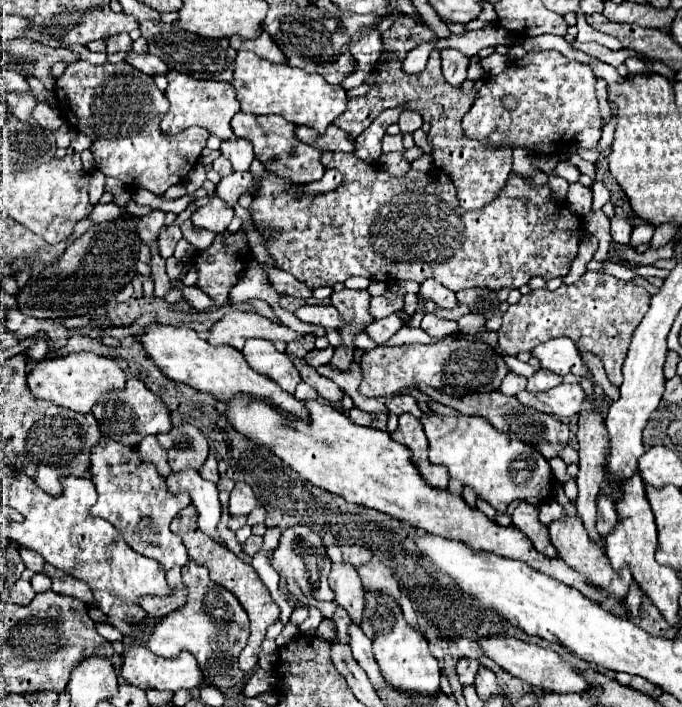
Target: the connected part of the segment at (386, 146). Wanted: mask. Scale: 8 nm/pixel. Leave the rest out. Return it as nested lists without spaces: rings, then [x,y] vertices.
[[[384,136],[382,140],[382,152],[394,152],[394,150],[404,150],[402,146],[402,136]]]

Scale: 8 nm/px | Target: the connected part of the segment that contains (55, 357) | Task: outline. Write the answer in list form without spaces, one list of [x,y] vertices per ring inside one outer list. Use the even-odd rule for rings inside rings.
[[[72,352],[72,354],[50,354],[38,362],[28,374],[28,386],[36,398],[46,398],[58,406],[74,412],[90,412],[104,390],[122,388],[126,382],[124,372],[112,358],[98,356],[94,352]]]

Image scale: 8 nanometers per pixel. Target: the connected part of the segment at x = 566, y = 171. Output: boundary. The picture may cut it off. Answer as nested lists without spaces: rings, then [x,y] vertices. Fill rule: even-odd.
[[[560,162],[558,168],[556,168],[556,174],[566,178],[568,182],[578,182],[578,176],[580,176],[580,170],[578,166],[574,166],[572,162]]]

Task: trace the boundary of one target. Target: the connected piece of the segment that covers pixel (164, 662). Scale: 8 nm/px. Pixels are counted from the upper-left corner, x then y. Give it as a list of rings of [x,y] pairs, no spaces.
[[[130,646],[128,652],[124,654],[124,664],[122,664],[122,678],[140,690],[180,690],[180,688],[196,688],[202,682],[202,670],[194,656],[190,652],[180,652],[176,658],[160,658],[152,654],[146,646]]]

